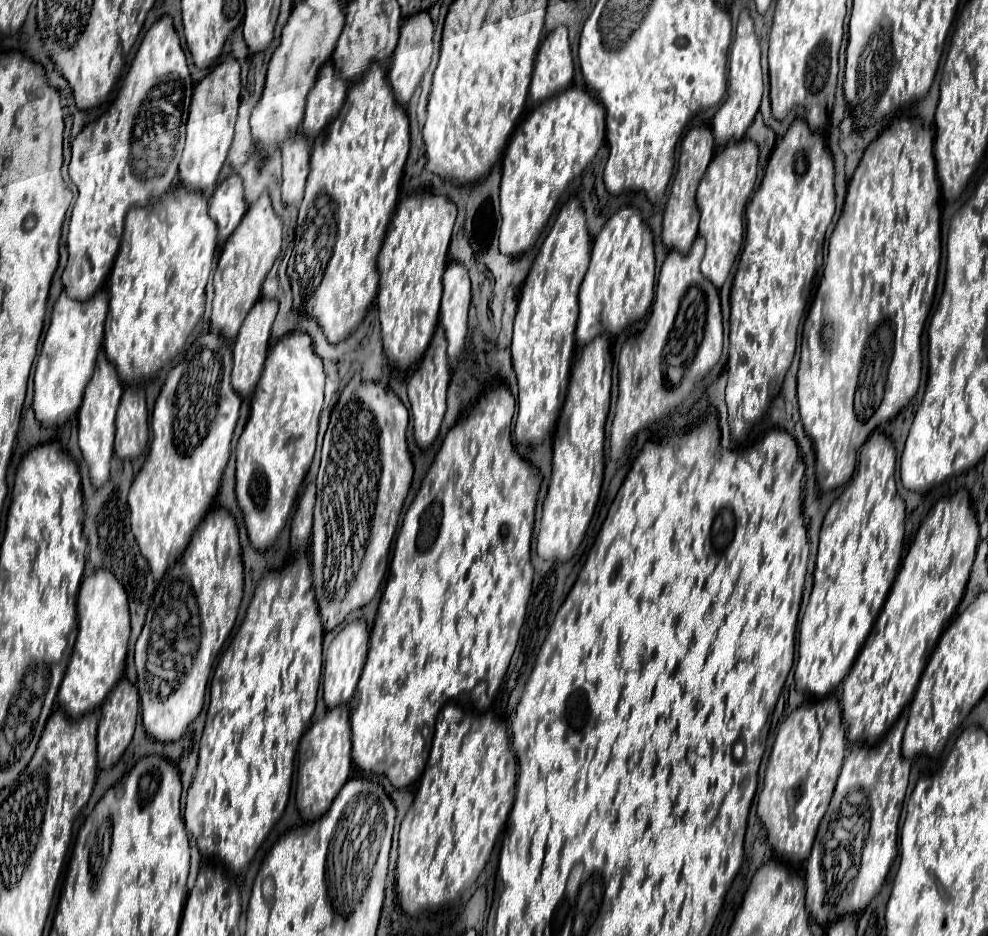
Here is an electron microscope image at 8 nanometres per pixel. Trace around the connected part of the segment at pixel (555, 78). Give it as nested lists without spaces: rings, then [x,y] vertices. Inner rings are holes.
[[[567,27],[553,29],[539,47],[529,97],[533,101],[541,101],[557,91],[569,87],[573,79],[573,57],[567,41]]]

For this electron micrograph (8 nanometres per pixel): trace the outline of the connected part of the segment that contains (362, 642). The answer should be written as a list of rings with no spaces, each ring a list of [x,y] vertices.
[[[363,619],[349,621],[339,631],[339,635],[331,641],[327,655],[325,655],[325,665],[323,665],[323,699],[329,709],[333,709],[337,705],[345,705],[353,697],[359,675],[365,665],[367,649],[369,649],[369,629]]]

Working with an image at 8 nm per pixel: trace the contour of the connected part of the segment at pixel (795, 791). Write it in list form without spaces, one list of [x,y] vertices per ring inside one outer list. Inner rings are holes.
[[[837,697],[801,705],[793,713],[789,713],[787,719],[781,723],[777,739],[773,743],[773,751],[771,751],[767,769],[765,769],[763,791],[761,791],[759,803],[757,803],[757,815],[767,829],[767,841],[771,843],[775,853],[779,853],[783,857],[793,857],[799,861],[807,859],[807,855],[811,853],[811,845],[813,845],[819,821],[825,815],[829,799],[833,795],[835,781],[837,781],[841,765],[843,765],[843,757],[845,757],[845,729],[841,723],[841,709],[837,703]]]

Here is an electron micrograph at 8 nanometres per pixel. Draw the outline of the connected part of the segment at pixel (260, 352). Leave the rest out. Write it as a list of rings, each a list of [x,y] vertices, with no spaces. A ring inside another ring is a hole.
[[[261,297],[255,303],[255,307],[249,311],[247,319],[243,321],[243,325],[239,329],[239,335],[237,335],[237,341],[235,341],[235,347],[233,347],[233,373],[231,373],[233,389],[239,395],[253,395],[253,391],[255,391],[255,385],[261,377],[263,363],[265,363],[265,357],[267,357],[269,333],[271,333],[271,323],[273,323],[275,315],[277,315],[277,301]]]

